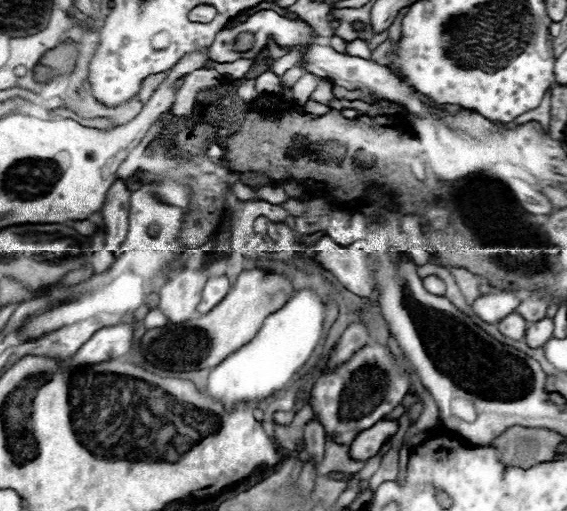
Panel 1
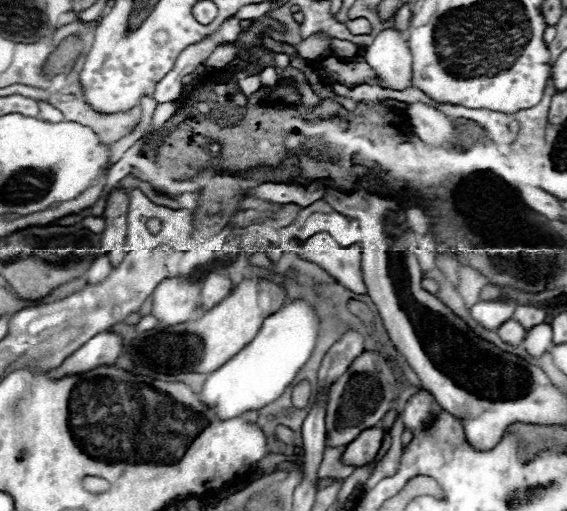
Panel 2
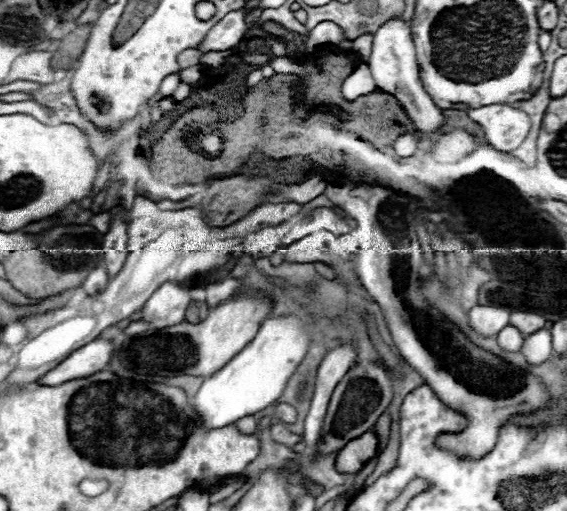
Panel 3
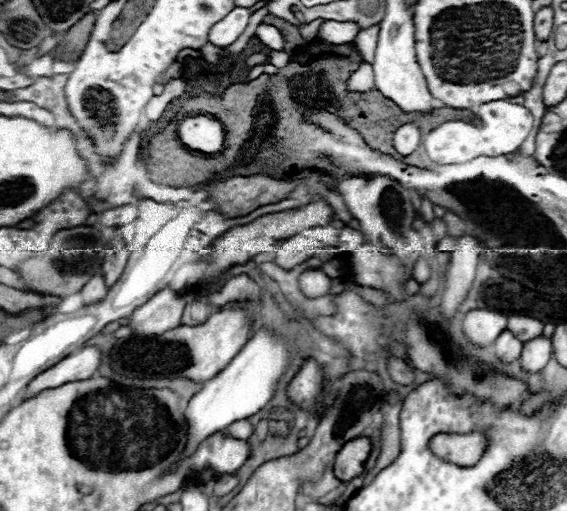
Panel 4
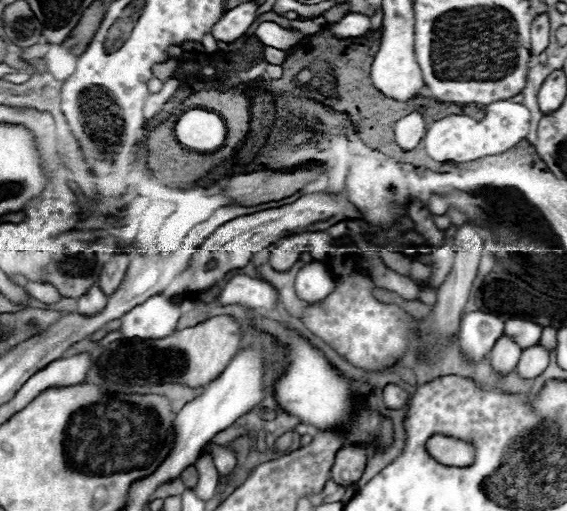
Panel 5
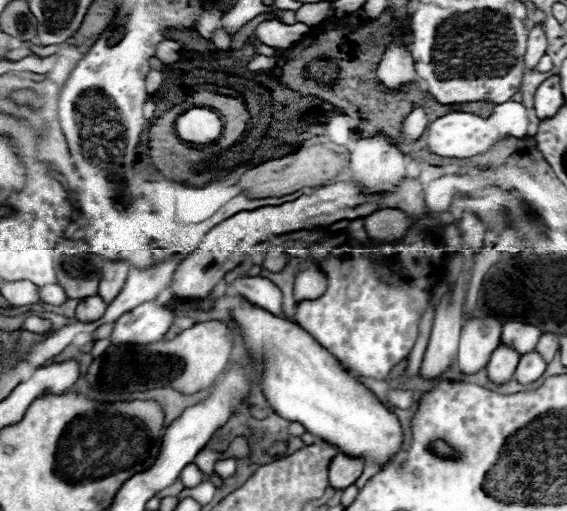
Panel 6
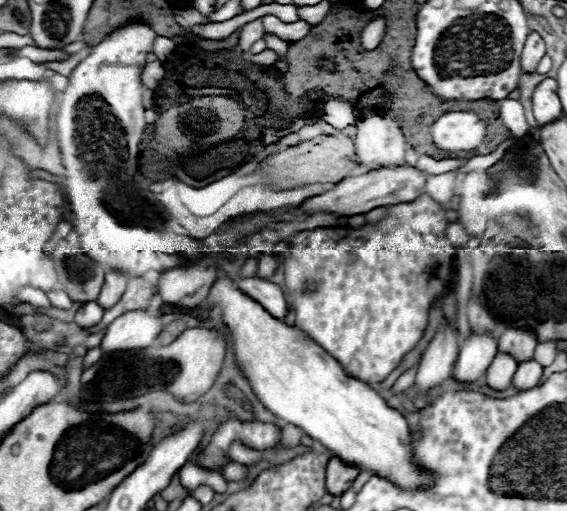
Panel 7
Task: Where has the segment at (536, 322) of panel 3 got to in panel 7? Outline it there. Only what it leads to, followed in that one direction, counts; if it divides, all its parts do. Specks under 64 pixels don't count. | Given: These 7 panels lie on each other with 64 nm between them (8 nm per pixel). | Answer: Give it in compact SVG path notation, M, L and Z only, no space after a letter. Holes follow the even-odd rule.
M508 328L498 338L498 352L500 354L508 354L518 364L522 364L526 360L532 360L536 344L538 344L538 340L534 338L534 332L532 330Z

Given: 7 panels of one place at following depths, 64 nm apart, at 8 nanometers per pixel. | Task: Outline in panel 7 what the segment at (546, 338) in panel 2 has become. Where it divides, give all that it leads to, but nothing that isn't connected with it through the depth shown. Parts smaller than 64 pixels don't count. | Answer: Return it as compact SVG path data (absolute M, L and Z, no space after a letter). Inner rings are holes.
M530 360L530 362L522 362L512 378L512 386L518 390L518 392L524 392L524 390L530 390L530 388L536 388L540 384L540 378L542 378L542 366L536 362L536 360Z

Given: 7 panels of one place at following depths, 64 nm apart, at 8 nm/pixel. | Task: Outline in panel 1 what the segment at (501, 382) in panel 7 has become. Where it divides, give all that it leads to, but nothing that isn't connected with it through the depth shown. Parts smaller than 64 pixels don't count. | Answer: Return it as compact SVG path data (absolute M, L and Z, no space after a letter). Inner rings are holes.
M514 312L514 314L508 314L502 322L498 322L498 330L500 330L500 334L506 336L506 338L522 340L524 334L526 334L526 322Z

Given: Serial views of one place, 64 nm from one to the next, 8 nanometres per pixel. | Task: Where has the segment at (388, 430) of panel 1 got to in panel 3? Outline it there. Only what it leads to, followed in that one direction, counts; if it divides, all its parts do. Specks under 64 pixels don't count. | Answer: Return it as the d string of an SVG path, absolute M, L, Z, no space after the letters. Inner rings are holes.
M372 432L362 434L362 438L354 438L336 454L336 470L340 474L356 474L362 466L376 454L378 438Z

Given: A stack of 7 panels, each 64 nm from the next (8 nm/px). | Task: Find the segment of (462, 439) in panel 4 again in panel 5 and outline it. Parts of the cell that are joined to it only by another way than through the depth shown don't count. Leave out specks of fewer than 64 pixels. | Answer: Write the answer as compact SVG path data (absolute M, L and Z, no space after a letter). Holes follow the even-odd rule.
M435 435L427 441L426 449L432 458L444 464L468 466L474 460L474 448L452 437Z

